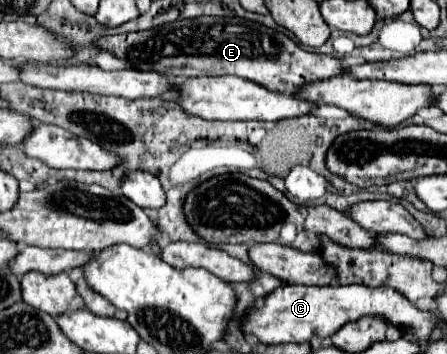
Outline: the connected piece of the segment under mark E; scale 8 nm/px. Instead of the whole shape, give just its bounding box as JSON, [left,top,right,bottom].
[98,17,344,93]

